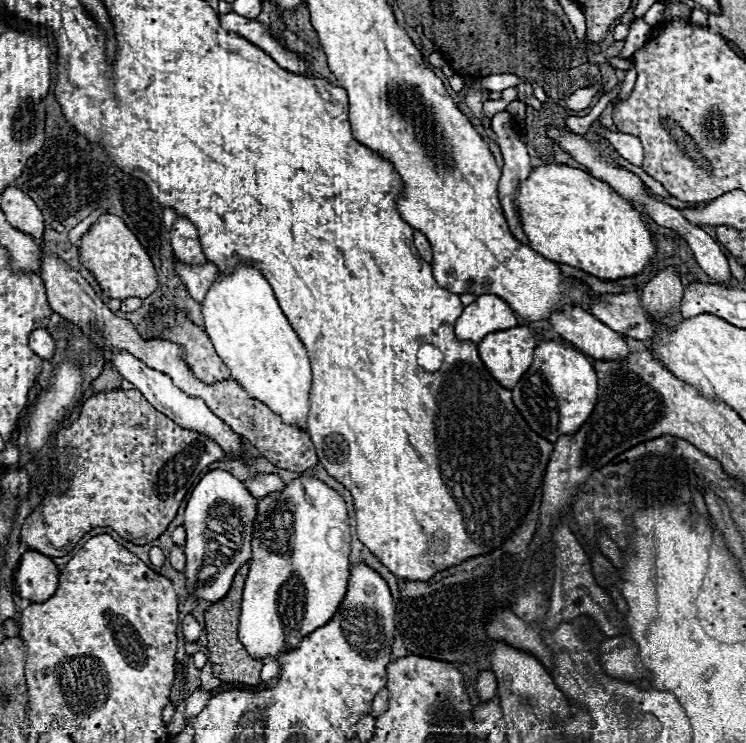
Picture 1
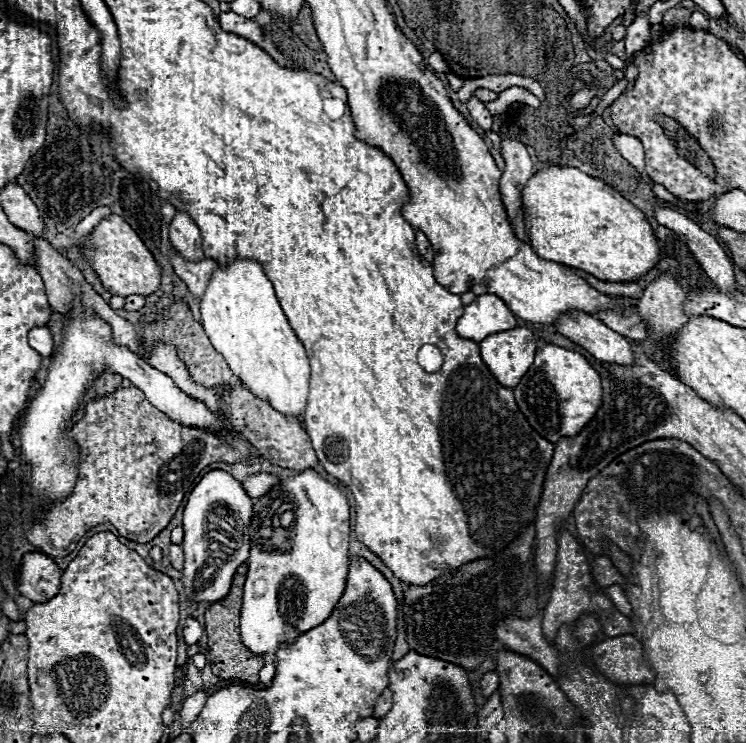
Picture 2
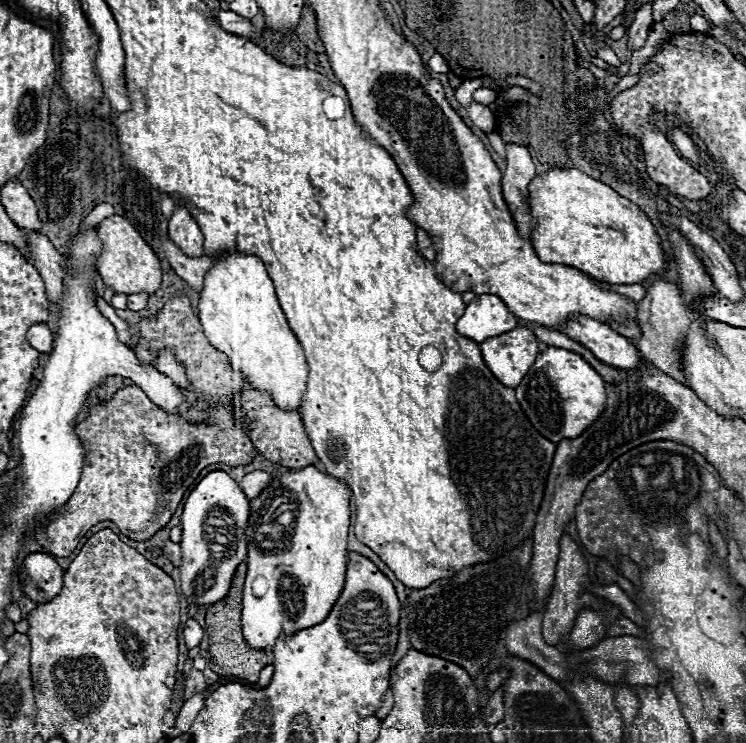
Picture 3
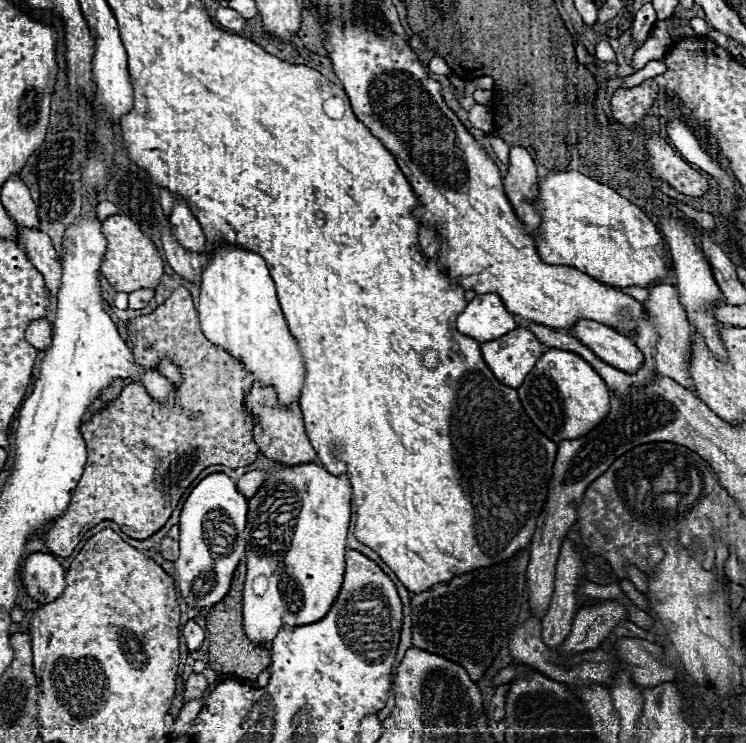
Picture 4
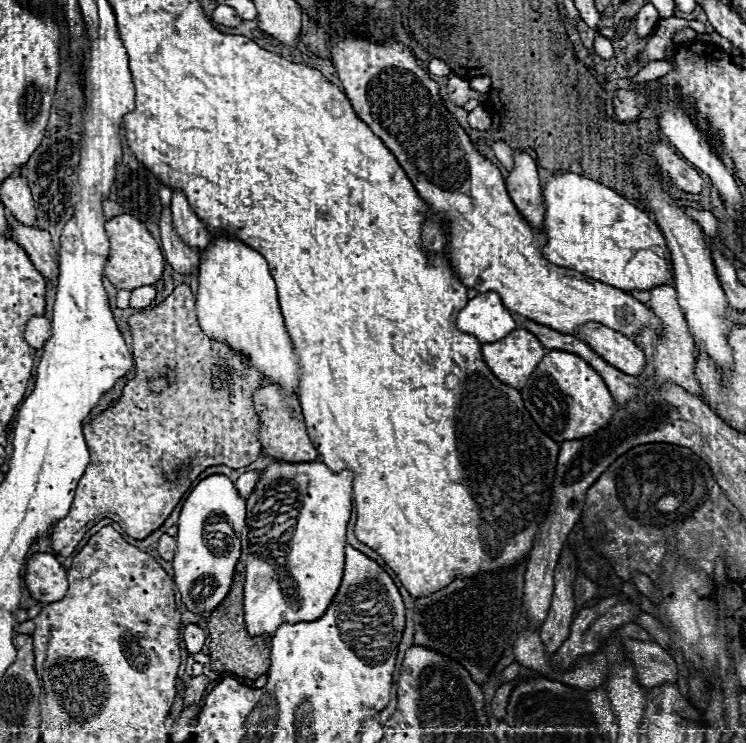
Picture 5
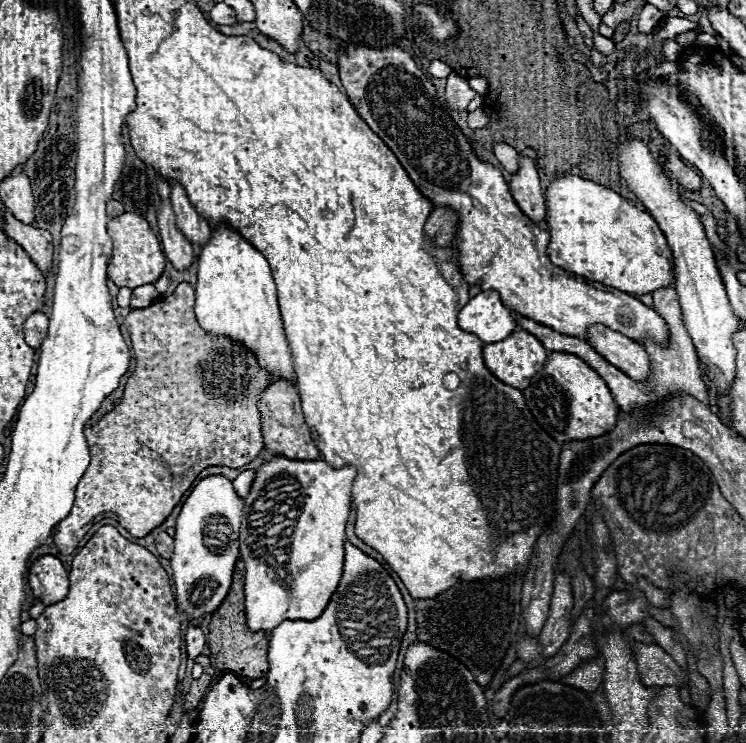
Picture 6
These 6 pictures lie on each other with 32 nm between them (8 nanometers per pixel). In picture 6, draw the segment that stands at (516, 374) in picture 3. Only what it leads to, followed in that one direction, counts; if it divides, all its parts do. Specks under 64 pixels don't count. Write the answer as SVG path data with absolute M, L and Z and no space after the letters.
M514 330L508 338L484 344L484 362L488 370L504 384L524 390L530 378L542 368L548 350L526 330Z

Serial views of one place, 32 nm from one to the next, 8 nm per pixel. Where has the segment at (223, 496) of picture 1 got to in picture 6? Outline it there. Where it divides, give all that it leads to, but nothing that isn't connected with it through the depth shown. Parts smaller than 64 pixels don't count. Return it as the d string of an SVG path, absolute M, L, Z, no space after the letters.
M208 476L200 480L176 520L174 554L170 558L172 578L178 606L200 618L212 614L228 594L232 584L234 564L240 556L240 526L244 518L244 500L234 492L234 486L224 476Z

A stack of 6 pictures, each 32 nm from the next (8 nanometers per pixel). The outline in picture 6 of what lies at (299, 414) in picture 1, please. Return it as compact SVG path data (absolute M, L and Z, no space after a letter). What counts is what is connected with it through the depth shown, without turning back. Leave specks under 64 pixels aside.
M222 224L214 230L206 246L202 246L196 266L196 318L200 326L208 334L226 336L242 348L250 350L256 358L256 364L268 370L272 380L286 380L294 386L294 358L284 334L276 284L272 280L266 258L254 250L238 232Z

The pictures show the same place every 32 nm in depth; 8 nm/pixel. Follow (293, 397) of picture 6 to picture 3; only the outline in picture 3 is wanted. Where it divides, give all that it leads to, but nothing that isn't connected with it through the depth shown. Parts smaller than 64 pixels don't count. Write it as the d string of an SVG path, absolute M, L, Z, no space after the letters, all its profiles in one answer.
M250 388L240 390L240 394L236 394L232 402L234 402L232 404L234 418L240 424L248 426L248 438L252 440L252 444L264 458L268 458L270 462L274 462L278 466L292 468L292 470L318 464L318 458L308 440L308 434L304 432L302 418L298 412L284 412L274 406L274 402L268 394L262 394L262 392L250 390Z

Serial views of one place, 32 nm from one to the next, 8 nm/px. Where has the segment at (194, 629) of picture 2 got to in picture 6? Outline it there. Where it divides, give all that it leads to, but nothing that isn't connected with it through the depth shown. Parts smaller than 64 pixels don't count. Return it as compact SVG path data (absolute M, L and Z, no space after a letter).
M190 626L186 630L186 650L190 658L196 658L204 648L204 632L198 626Z

